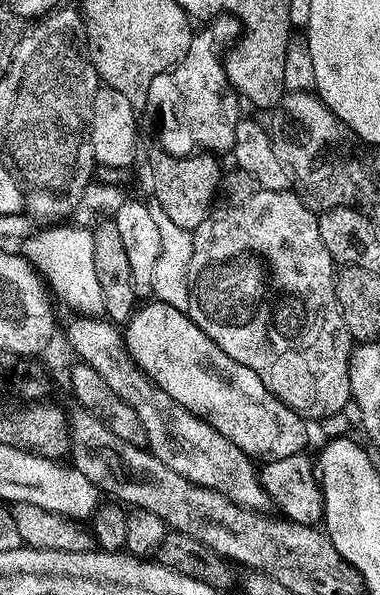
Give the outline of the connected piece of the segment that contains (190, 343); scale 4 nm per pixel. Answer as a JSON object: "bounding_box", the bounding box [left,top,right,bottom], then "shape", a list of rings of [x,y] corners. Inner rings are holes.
{"bounding_box":[125,299,265,447],"shape":[[[156,299],[147,303],[151,304],[145,305],[144,308],[143,305],[136,307],[125,325],[127,349],[131,351],[132,358],[141,371],[146,372],[147,379],[165,390],[169,398],[185,406],[185,410],[189,410],[193,415],[207,421],[221,434],[225,434],[225,438],[229,438],[233,446],[239,447],[243,444],[243,428],[255,428],[255,392],[263,392],[265,382],[261,382],[261,378],[257,378],[257,374],[249,370],[249,366],[241,366],[241,362],[229,358],[229,354],[225,354],[221,346],[214,344],[187,317],[186,312]]]}

